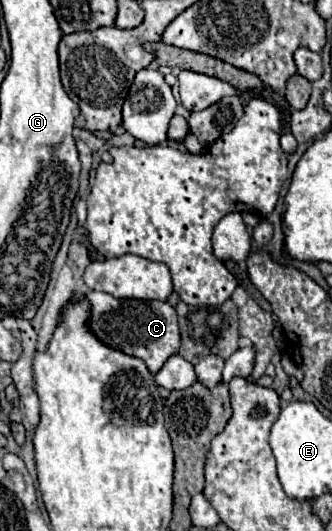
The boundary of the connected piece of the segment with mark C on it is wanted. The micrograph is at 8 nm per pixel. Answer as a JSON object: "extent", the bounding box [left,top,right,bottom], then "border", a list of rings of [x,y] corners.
{"extent":[86,292,180,374],"border":[[[88,292],[86,298],[92,306],[90,326],[94,328],[96,336],[118,348],[130,356],[142,358],[152,374],[156,374],[164,362],[174,356],[180,348],[180,330],[178,330],[178,314],[168,302],[152,300],[116,300],[106,292]]]}

